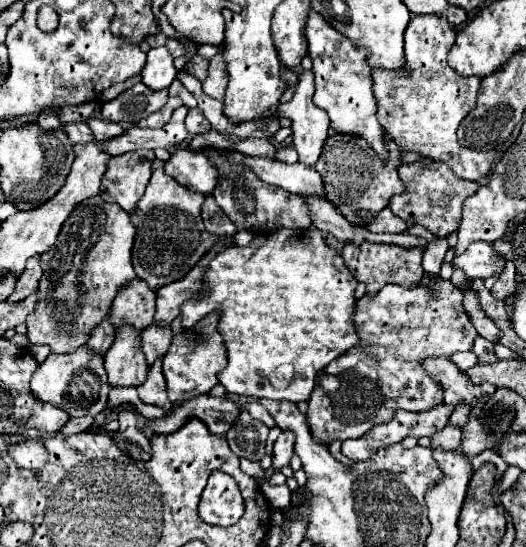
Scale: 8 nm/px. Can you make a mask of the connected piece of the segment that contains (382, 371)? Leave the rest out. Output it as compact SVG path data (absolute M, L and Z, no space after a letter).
M441 277L429 279L429 287L437 289L439 297L435 299L429 297L423 283L413 289L391 283L391 285L385 285L375 295L363 295L355 303L353 321L355 321L361 343L325 367L327 375L333 375L339 379L339 389L333 393L325 393L319 385L315 387L309 399L309 411L307 411L307 421L313 431L313 437L325 443L331 443L335 439L341 439L341 441L357 439L365 435L371 427L389 421L393 413L397 413L399 409L425 411L443 403L443 387L429 373L425 373L423 359L451 357L459 351L469 351L473 345L473 339L477 337L477 331L467 311L463 309L463 291L459 287L455 287L451 281L445 281Z

